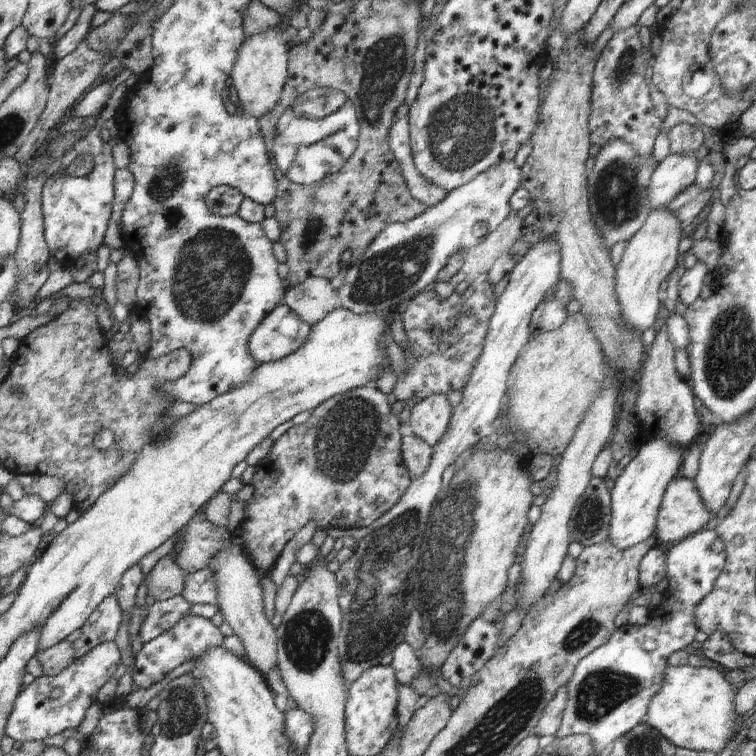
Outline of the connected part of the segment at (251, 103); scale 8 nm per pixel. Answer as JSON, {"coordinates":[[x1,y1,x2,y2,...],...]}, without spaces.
{"coordinates":[[269,29,247,37,243,42,230,77,244,114,259,119,268,114,280,100,287,76,289,61,288,36,285,31]]}

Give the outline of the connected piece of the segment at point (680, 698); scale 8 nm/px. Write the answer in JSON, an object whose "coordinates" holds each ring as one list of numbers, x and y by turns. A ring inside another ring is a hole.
{"coordinates":[[691,665,667,666,664,669,663,681,659,691,652,697,645,716,646,723,672,744,684,749,720,754,729,743,730,736,737,734,737,718,734,712,734,699,737,688,726,680,724,672,712,667,697,667]]}

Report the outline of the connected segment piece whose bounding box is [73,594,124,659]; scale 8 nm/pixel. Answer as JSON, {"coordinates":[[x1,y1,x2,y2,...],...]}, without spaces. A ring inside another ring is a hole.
{"coordinates":[[113,594,108,595,83,624,80,638,73,642,75,659,103,642,114,641,123,620,124,612,116,597]]}

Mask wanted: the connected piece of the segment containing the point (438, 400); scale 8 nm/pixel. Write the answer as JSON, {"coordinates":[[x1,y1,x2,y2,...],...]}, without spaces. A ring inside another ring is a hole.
{"coordinates":[[446,395,427,396,411,409,410,432,433,448,448,430,452,413]]}

